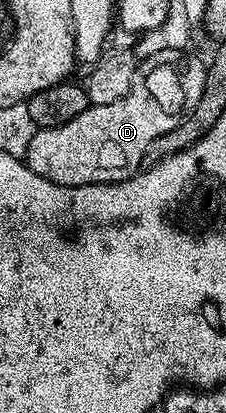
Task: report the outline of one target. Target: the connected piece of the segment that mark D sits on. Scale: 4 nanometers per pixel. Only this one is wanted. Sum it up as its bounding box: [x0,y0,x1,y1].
[25,49,207,187]

